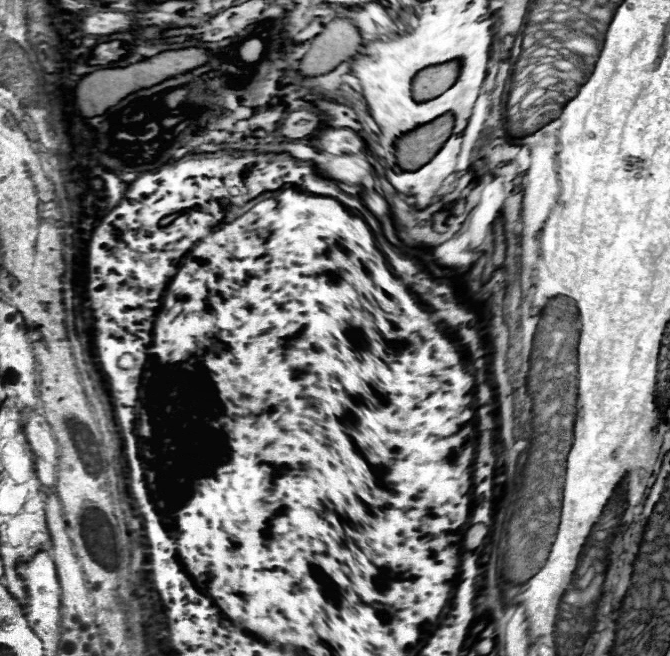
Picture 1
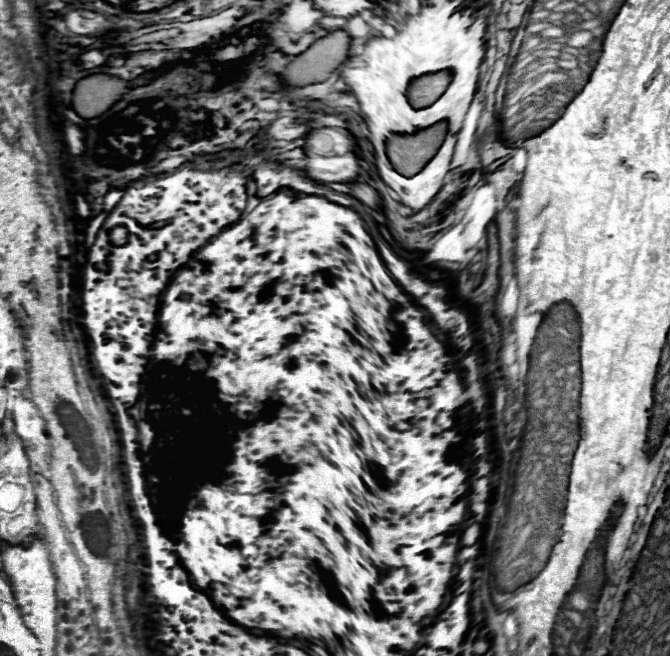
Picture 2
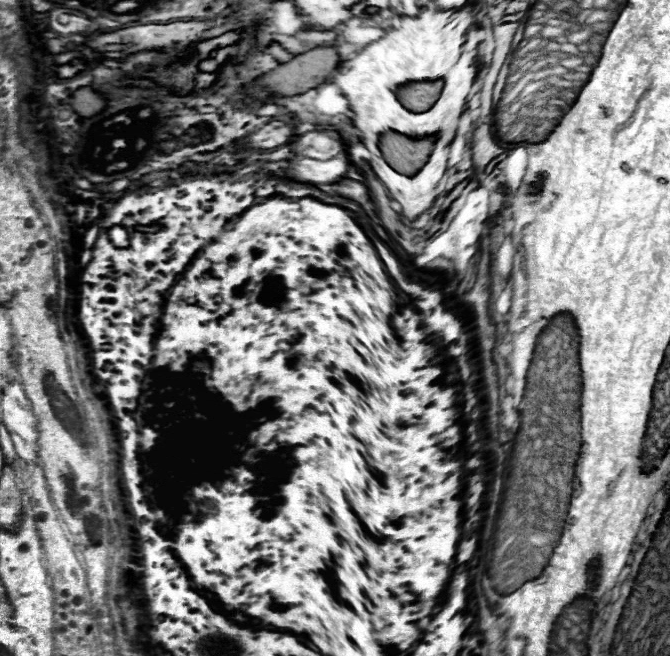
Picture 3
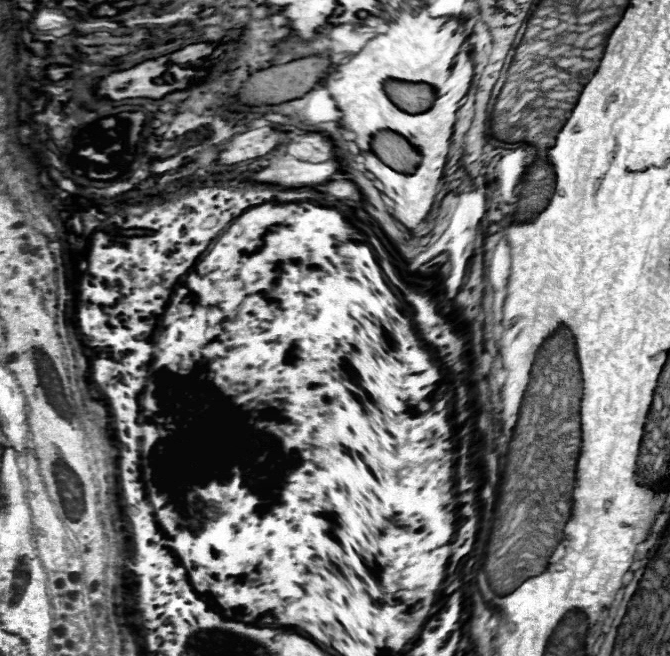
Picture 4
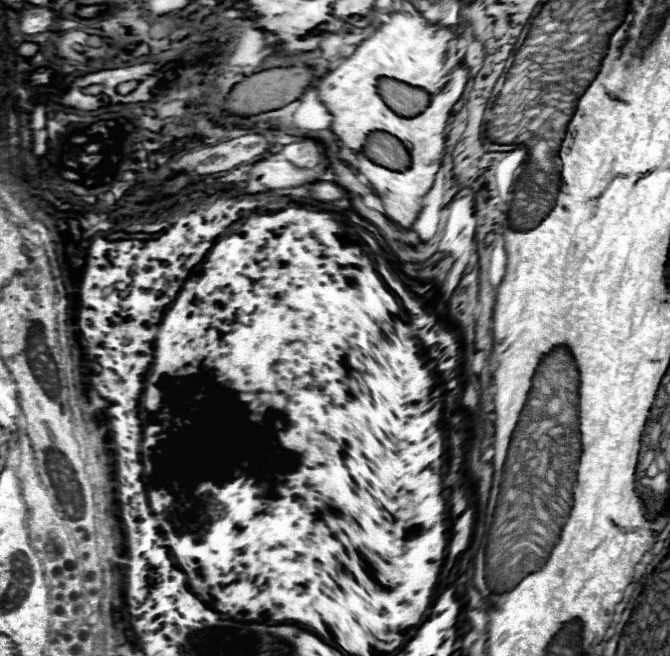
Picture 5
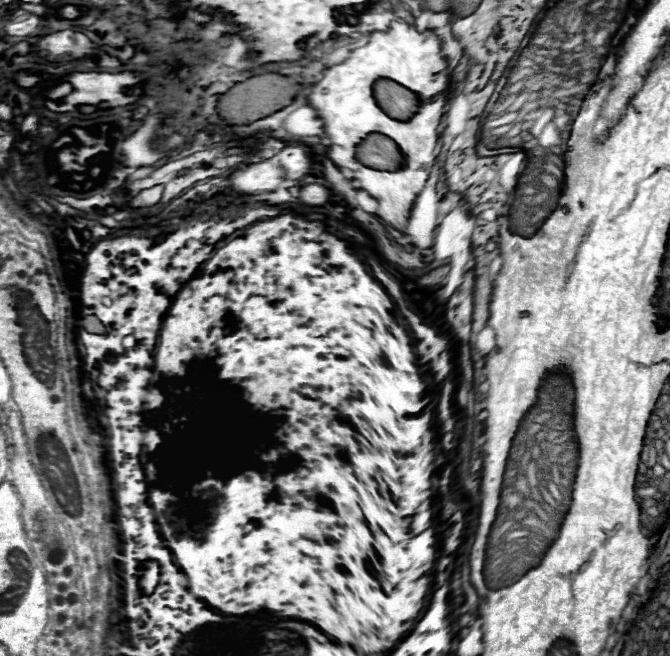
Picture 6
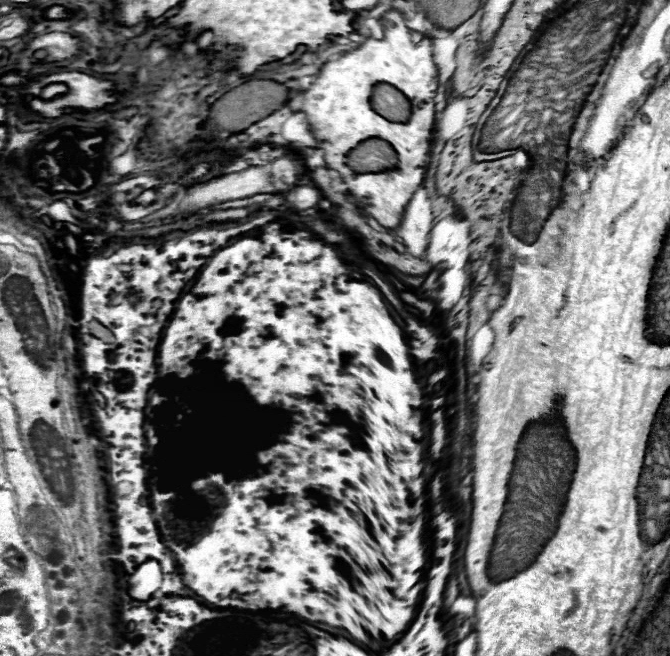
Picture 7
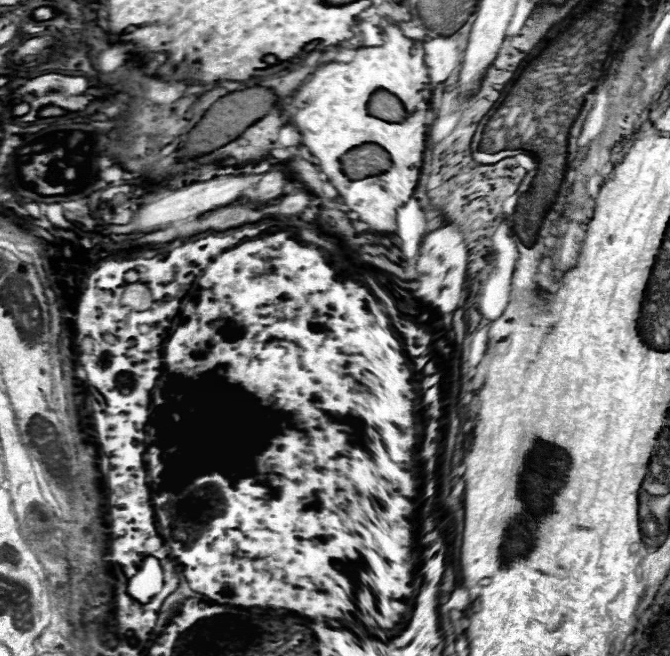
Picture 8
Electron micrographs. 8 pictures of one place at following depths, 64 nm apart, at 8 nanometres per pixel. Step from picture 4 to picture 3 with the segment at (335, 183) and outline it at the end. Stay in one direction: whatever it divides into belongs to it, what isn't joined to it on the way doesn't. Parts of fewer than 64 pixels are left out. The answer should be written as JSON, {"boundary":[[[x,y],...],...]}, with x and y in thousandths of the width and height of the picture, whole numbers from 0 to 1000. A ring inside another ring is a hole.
{"boundary":[[[510,271],[510,274],[501,277],[501,284],[504,284],[504,290],[501,290],[504,299],[522,302],[522,305],[528,305],[528,308],[534,308],[534,311],[549,308],[549,302],[552,302],[552,299],[549,299],[549,287],[546,287],[540,277]]]}

